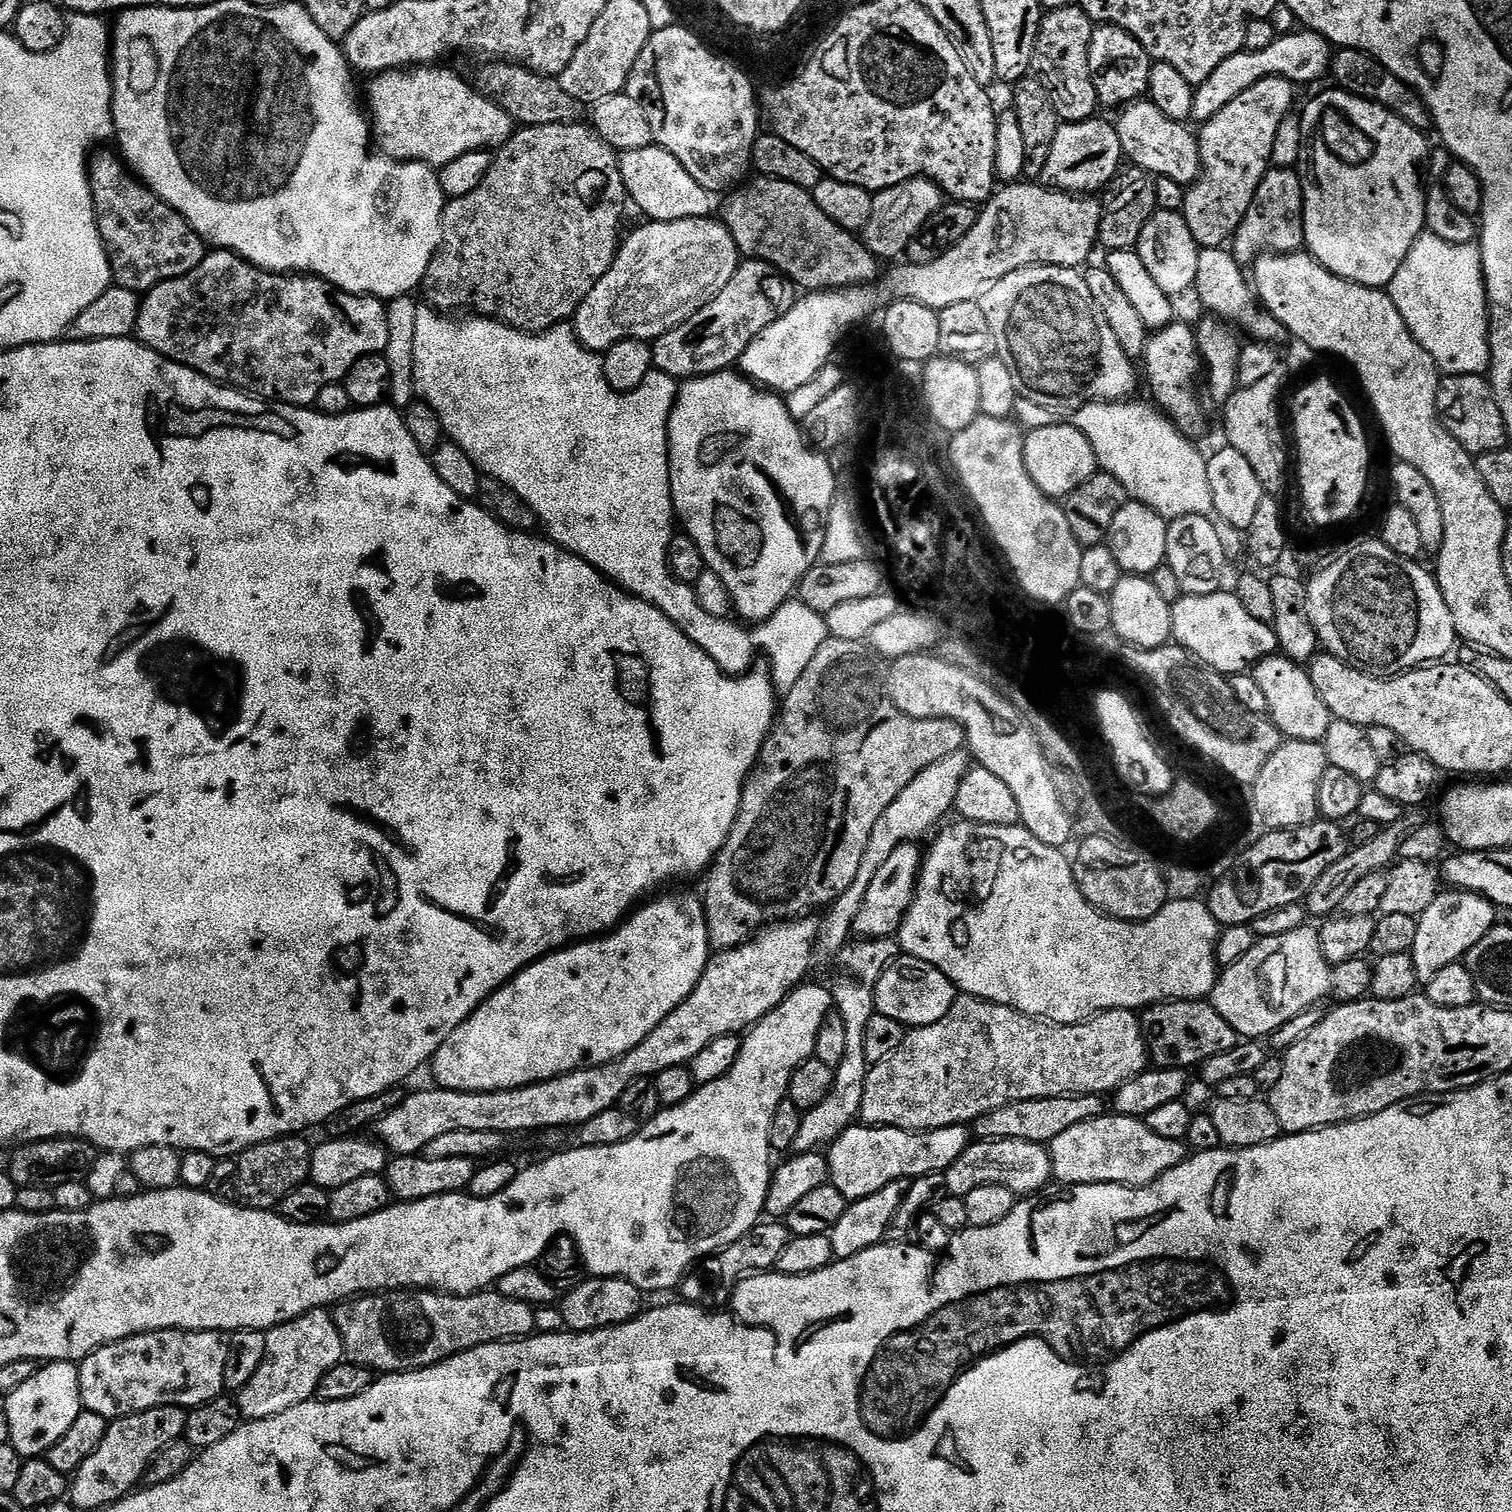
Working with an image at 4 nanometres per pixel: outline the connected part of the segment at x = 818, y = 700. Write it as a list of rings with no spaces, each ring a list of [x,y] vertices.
[[[829,638],[818,646],[818,654],[802,670],[802,678],[783,697],[782,711],[744,782],[738,818],[706,873],[702,903],[713,949],[738,948],[769,924],[804,918],[811,908],[831,905],[858,876],[870,830],[882,818],[882,810],[926,766],[965,747],[964,727],[958,722],[915,720],[900,712],[883,691],[876,692],[872,676],[879,674],[879,666],[867,643]]]

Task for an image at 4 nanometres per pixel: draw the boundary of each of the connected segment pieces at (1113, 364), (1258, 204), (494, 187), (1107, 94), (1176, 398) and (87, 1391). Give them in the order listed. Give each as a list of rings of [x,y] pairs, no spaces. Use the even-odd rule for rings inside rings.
[[[1031,264],[988,285],[981,291],[979,301],[990,325],[995,355],[1006,362],[1021,401],[1029,400],[1036,408],[1071,414],[1097,400],[1124,402],[1131,397],[1128,395],[1136,388],[1137,365],[1136,368],[1132,365],[1133,357],[1126,355],[1118,338],[1114,338],[1114,330],[1110,330],[1102,310],[1098,310],[1098,302],[1094,302],[1094,294],[1090,294],[1090,286],[1086,286],[1083,271]]]
[[[1275,166],[1269,167],[1267,171],[1265,171],[1264,177],[1262,178],[1262,182],[1258,186],[1258,190],[1254,194],[1254,198],[1250,202],[1250,206],[1246,210],[1246,214],[1244,215],[1244,223],[1238,231],[1236,231],[1235,236],[1232,237],[1230,241],[1230,251],[1232,253],[1232,257],[1239,262],[1241,266],[1251,266],[1255,264],[1256,259],[1259,256],[1263,256],[1266,252],[1298,252],[1304,248],[1304,181],[1302,179],[1301,173],[1297,171],[1296,168],[1278,168]]]
[[[584,122],[571,124],[547,124],[546,126],[524,126],[513,131],[511,138],[495,149],[490,166],[490,174],[482,178],[478,190],[471,194],[465,194],[462,198],[448,200],[444,206],[444,217],[440,227],[440,245],[430,262],[430,266],[424,275],[422,293],[431,307],[444,314],[456,314],[459,308],[469,308],[469,313],[495,318],[509,324],[511,328],[520,328],[524,332],[543,334],[547,328],[553,328],[556,324],[571,321],[576,311],[580,309],[580,303],[594,290],[594,286],[610,270],[610,266],[616,257],[616,251],[622,243],[622,231],[620,223],[624,220],[624,204],[626,205],[626,193],[622,174],[620,173],[620,158],[615,148],[608,145],[598,135],[595,128]]]
[[[1115,24],[1097,27],[1093,31],[1088,53],[1096,98],[1103,107],[1105,104],[1106,107],[1116,110],[1133,100],[1141,99],[1147,93],[1154,61],[1126,30],[1116,27]]]
[[[1173,322],[1166,327],[1153,331],[1144,346],[1142,372],[1148,375],[1148,388],[1155,403],[1185,436],[1196,438],[1204,428],[1204,408],[1196,397],[1196,375],[1202,372],[1200,348],[1196,345],[1193,325]]]
[[[162,1330],[143,1332],[113,1344],[101,1344],[84,1360],[79,1361],[80,1402],[85,1412],[98,1414],[109,1422],[124,1416],[133,1416],[158,1406],[178,1406],[191,1410],[225,1395],[224,1373],[226,1371],[225,1337],[218,1332],[183,1332]]]

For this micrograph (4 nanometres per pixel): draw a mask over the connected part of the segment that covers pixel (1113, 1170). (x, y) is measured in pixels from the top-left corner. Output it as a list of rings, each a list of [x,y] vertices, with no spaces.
[[[1105,1114],[1103,1116],[1095,1116],[1093,1120],[1087,1120],[1086,1122],[1078,1122],[1078,1126],[1070,1126],[1070,1130],[1066,1130],[1062,1134],[1058,1134],[1058,1138],[1054,1138],[1051,1142],[1050,1145],[1050,1151],[1052,1154],[1052,1174],[1053,1177],[1058,1181],[1059,1179],[1061,1180],[1061,1185],[1064,1186],[1071,1186],[1074,1184],[1126,1184],[1128,1185],[1129,1188],[1141,1188],[1144,1184],[1153,1184],[1159,1176],[1162,1174],[1166,1174],[1166,1170],[1170,1170],[1174,1166],[1178,1166],[1179,1164],[1182,1163],[1183,1160],[1186,1159],[1186,1148],[1183,1143],[1179,1140],[1171,1140],[1170,1138],[1162,1138],[1159,1134],[1154,1134],[1154,1130],[1150,1130],[1150,1126],[1148,1123],[1146,1123],[1144,1120],[1135,1120],[1134,1118],[1130,1118],[1129,1116],[1117,1116],[1115,1114]]]

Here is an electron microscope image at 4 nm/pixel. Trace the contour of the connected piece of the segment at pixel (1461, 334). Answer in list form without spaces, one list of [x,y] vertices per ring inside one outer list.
[[[1426,230],[1421,232],[1386,291],[1394,306],[1398,306],[1398,314],[1402,314],[1402,322],[1406,322],[1412,337],[1420,343],[1422,350],[1426,350],[1426,354],[1430,354],[1441,373],[1478,376],[1489,371],[1492,355],[1488,345],[1488,287],[1484,284],[1482,254],[1476,244],[1442,242],[1442,238]]]

